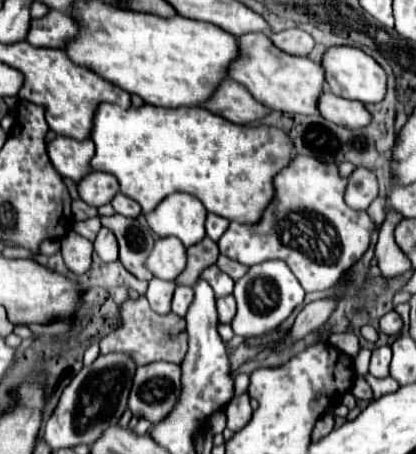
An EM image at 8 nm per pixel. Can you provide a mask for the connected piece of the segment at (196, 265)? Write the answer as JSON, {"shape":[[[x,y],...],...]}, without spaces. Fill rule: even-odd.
{"shape":[[[203,238],[199,244],[193,244],[187,248],[187,268],[181,272],[181,276],[175,278],[177,286],[191,286],[199,278],[199,274],[213,266],[219,258],[219,248],[211,238]]]}

